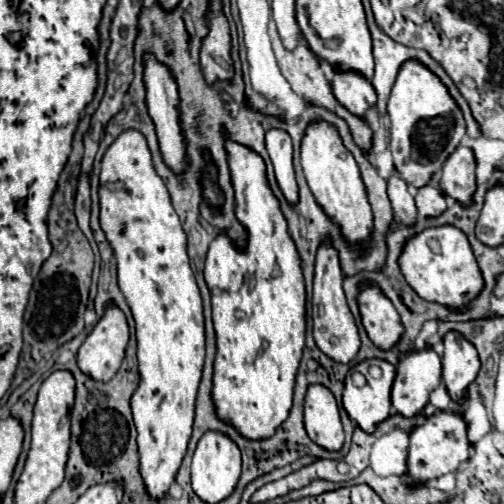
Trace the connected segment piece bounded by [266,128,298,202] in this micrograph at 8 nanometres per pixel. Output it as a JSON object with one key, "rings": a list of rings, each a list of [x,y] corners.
{"rings":[[[272,128],[266,132],[266,150],[270,154],[270,160],[274,164],[276,180],[284,192],[284,196],[290,202],[298,200],[298,186],[294,180],[294,168],[292,168],[292,140],[284,130]]]}

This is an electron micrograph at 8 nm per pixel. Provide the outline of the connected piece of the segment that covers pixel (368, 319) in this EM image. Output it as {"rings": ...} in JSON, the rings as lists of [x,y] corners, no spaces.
{"rings":[[[364,282],[358,292],[358,308],[368,338],[378,348],[392,348],[402,334],[402,324],[392,302],[380,292],[378,286]]]}

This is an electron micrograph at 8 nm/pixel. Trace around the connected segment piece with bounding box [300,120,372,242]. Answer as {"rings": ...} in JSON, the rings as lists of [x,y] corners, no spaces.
{"rings":[[[316,120],[316,124],[308,124],[308,128],[304,130],[304,140],[300,144],[300,160],[312,194],[316,196],[324,212],[334,222],[338,222],[342,234],[350,242],[366,240],[372,230],[372,210],[366,200],[366,190],[360,178],[360,170],[354,156],[342,144],[338,130],[330,122]]]}

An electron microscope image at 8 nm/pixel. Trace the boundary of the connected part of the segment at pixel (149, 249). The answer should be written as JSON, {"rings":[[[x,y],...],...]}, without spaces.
{"rings":[[[124,130],[110,144],[102,158],[100,224],[114,248],[114,256],[118,260],[118,286],[132,310],[136,324],[140,386],[134,392],[130,404],[134,412],[134,424],[138,428],[140,472],[150,496],[160,498],[174,482],[176,470],[186,454],[186,446],[192,434],[196,390],[204,366],[204,316],[202,300],[186,298],[186,284],[196,282],[186,254],[186,234],[172,208],[166,186],[152,166],[146,138],[138,130]]]}

